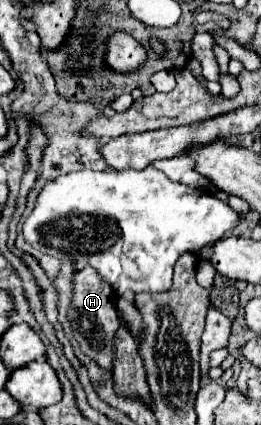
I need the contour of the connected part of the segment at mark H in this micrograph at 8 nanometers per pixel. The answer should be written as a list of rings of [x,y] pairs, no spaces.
[[[84,267],[74,273],[72,277],[72,303],[66,313],[74,339],[80,343],[80,349],[84,355],[88,355],[98,367],[112,373],[114,369],[114,335],[120,327],[118,311],[114,307],[114,291],[112,287],[98,277],[98,273],[92,267]]]

